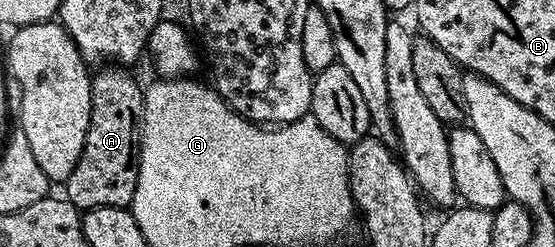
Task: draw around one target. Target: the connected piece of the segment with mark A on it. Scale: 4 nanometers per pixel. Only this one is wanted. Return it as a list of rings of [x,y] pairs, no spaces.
[[[104,65],[100,72],[92,75],[92,88],[90,89],[90,125],[86,129],[86,141],[82,145],[82,153],[78,157],[78,165],[74,165],[74,173],[66,180],[66,198],[81,212],[99,207],[131,208],[132,198],[138,185],[140,172],[140,133],[142,130],[142,116],[144,114],[145,88],[136,84],[131,70],[120,65]]]

